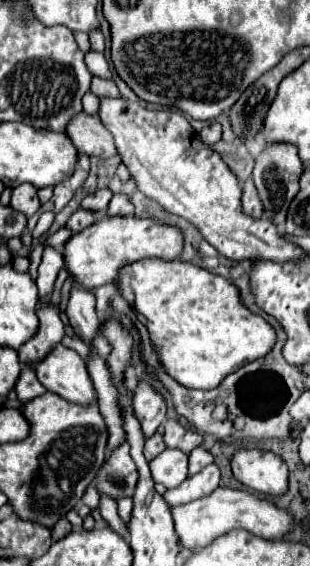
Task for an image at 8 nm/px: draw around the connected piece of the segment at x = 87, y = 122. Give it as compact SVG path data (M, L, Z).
M87 113L75 115L67 125L67 135L75 149L87 153L89 157L95 155L99 159L109 159L117 155L113 137L107 133L107 127L99 121L99 117L91 117Z

